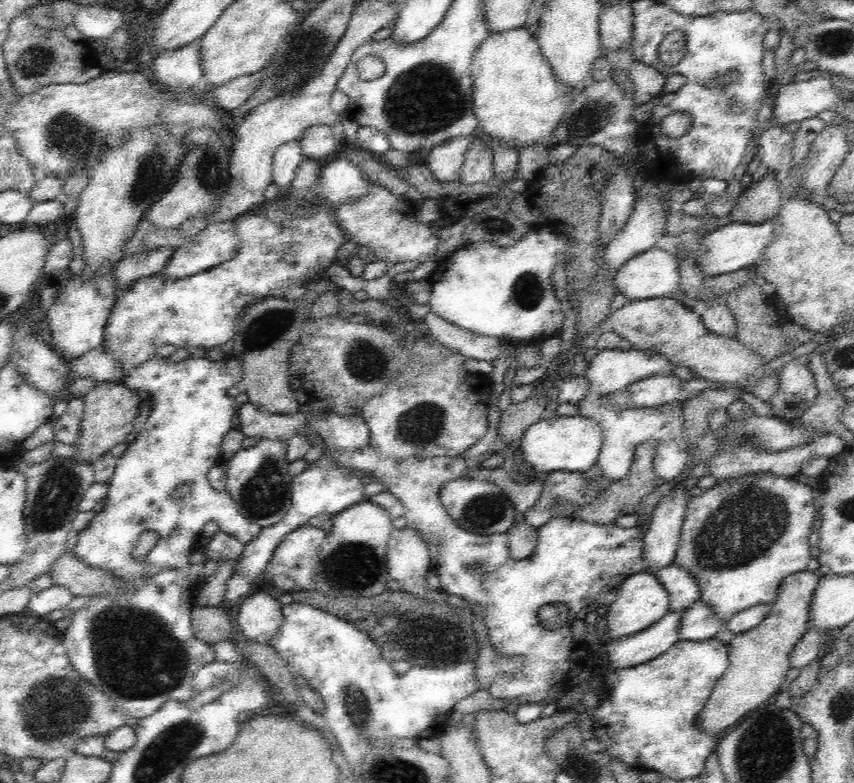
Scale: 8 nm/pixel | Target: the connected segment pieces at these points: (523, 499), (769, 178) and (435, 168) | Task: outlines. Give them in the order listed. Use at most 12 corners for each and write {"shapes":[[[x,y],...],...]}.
{"shapes":[[[481,466],[467,472],[470,478],[494,483],[524,514],[536,504],[542,482],[520,484],[505,468]],[[768,170],[746,187],[730,213],[732,223],[764,224],[784,202]],[[471,137],[434,147],[427,165],[441,182],[459,181]]]}

